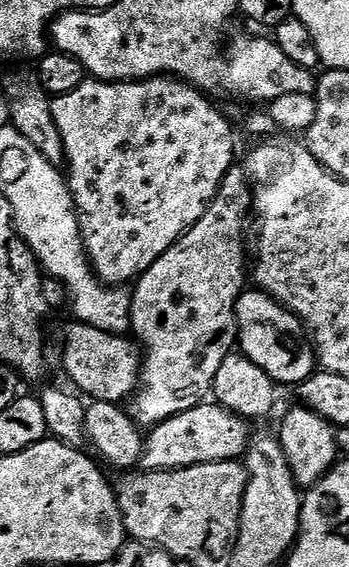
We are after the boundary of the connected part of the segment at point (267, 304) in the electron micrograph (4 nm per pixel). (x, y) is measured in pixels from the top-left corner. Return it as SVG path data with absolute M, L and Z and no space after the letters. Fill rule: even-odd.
M258 288L244 289L235 305L235 319L239 325L238 349L243 357L248 358L253 364L257 364L257 368L264 370L272 382L276 384L284 382L285 385L294 387L296 384L304 382L309 375L316 373L315 347L309 341L306 326L292 310L285 309L276 298L270 298Z

